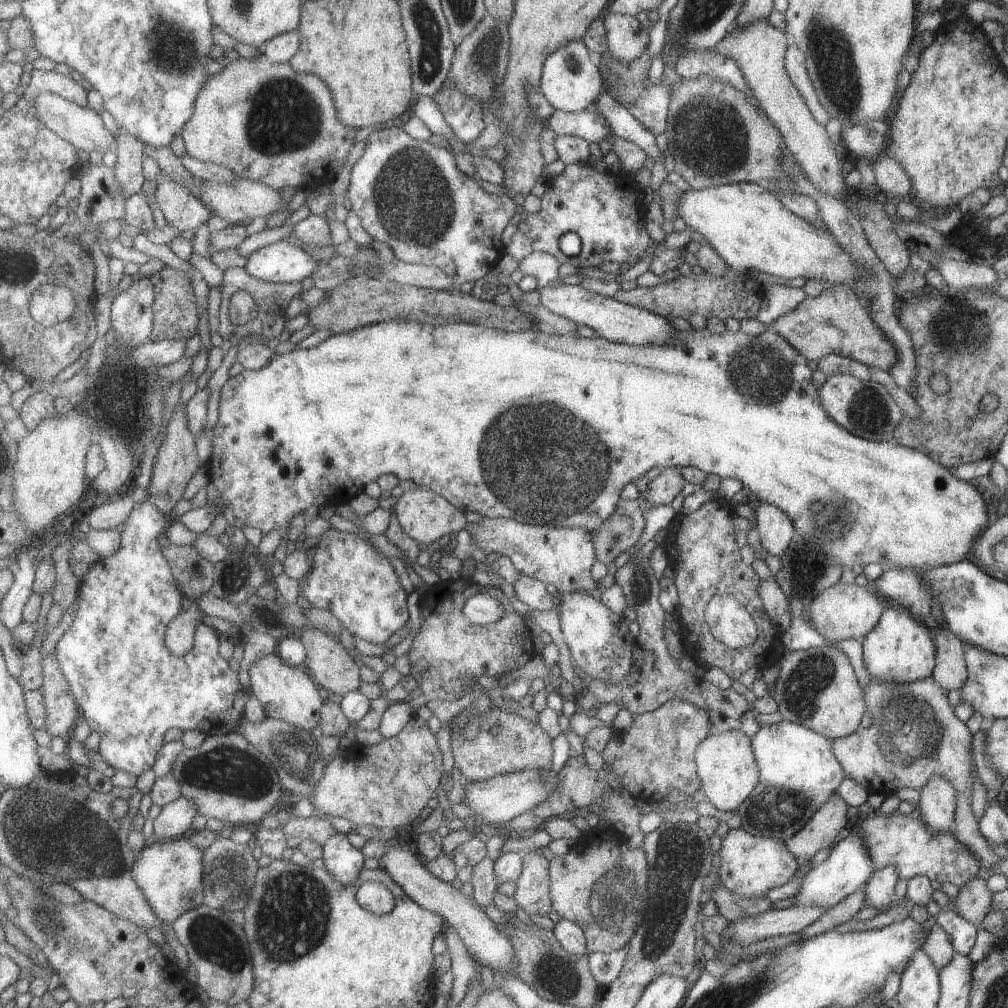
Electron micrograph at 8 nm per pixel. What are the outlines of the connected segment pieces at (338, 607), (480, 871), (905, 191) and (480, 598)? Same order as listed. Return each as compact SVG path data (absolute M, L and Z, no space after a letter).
M330 526L310 549L315 569L305 580L299 580L299 595L313 608L329 610L353 636L373 644L385 644L395 632L409 623L409 594L401 584L390 558L369 542Z
M488 856L473 867L471 883L474 887L474 898L483 906L495 905L495 894L499 884L495 861Z
M885 153L877 156L873 160L872 169L874 181L881 197L886 194L892 194L895 199L900 199L902 196L910 197L911 182L893 158L889 158Z
M481 593L471 596L465 602L463 612L472 624L488 625L499 622L505 616L505 606L495 597Z

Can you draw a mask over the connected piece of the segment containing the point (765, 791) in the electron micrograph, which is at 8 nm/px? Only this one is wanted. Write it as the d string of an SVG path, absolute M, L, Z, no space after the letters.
M782 719L771 724L762 724L750 738L750 744L759 770L758 781L751 794L745 798L736 811L740 816L740 827L753 836L775 838L785 841L791 838L819 810L819 806L837 792L844 779L844 772L829 746L831 739L817 734L794 722Z

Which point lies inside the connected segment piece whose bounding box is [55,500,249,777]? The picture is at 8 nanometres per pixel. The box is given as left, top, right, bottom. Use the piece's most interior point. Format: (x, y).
(131, 688)

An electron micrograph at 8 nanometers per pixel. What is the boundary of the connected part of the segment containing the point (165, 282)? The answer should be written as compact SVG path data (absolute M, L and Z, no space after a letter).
M168 266L150 277L155 284L156 294L155 304L153 304L154 329L152 340L161 342L193 338L195 334L198 334L199 308L195 302L195 290L193 290L193 282L191 282L189 275Z

